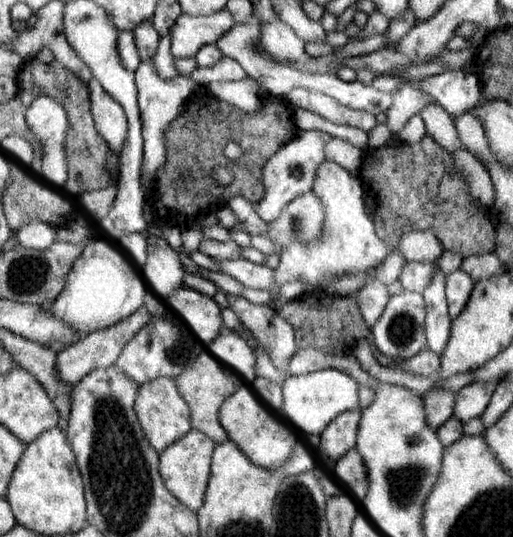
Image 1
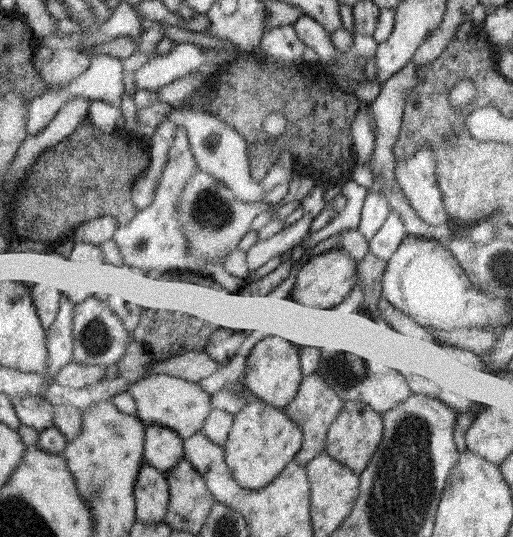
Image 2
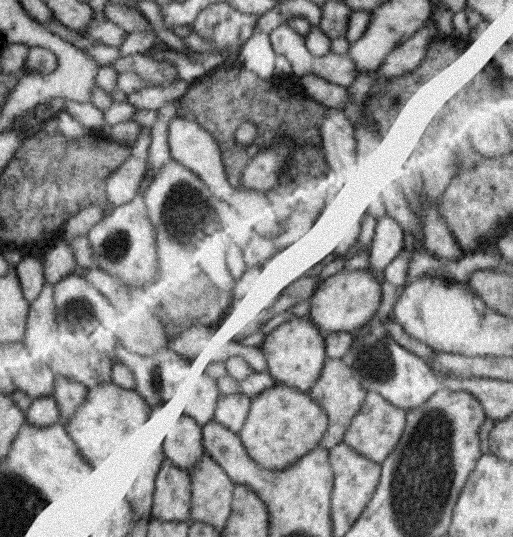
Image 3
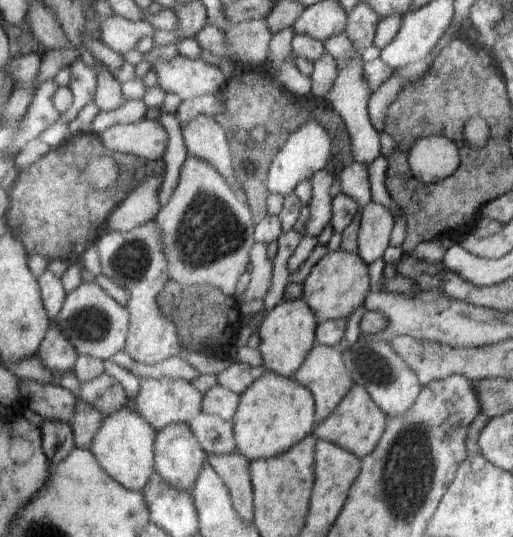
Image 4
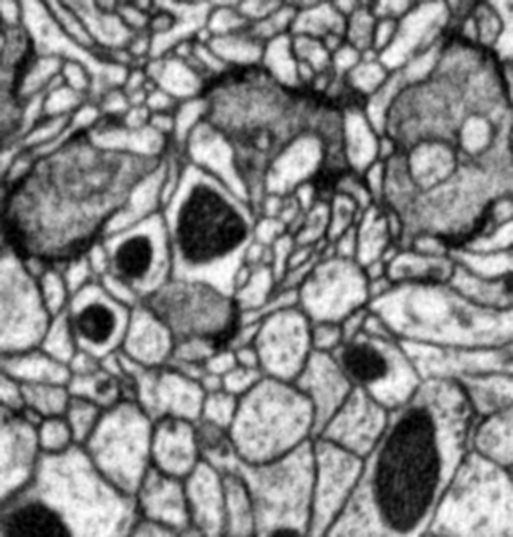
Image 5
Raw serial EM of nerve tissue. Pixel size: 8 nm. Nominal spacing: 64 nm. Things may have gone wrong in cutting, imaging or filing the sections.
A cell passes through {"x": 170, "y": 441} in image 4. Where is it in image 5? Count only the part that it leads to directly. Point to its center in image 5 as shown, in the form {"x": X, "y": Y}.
{"x": 177, "y": 451}

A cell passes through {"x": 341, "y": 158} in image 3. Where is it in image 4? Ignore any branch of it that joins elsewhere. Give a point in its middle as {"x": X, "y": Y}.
{"x": 350, "y": 96}

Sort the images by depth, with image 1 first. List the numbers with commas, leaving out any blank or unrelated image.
1, 2, 3, 5, 4

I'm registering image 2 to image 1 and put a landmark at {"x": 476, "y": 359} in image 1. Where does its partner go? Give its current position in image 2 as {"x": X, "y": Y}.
{"x": 23, "y": 368}

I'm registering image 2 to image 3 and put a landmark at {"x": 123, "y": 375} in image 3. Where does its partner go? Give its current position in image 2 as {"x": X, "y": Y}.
{"x": 122, "y": 403}

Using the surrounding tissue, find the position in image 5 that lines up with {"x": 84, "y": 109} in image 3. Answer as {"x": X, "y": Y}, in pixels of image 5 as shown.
{"x": 108, "y": 120}

